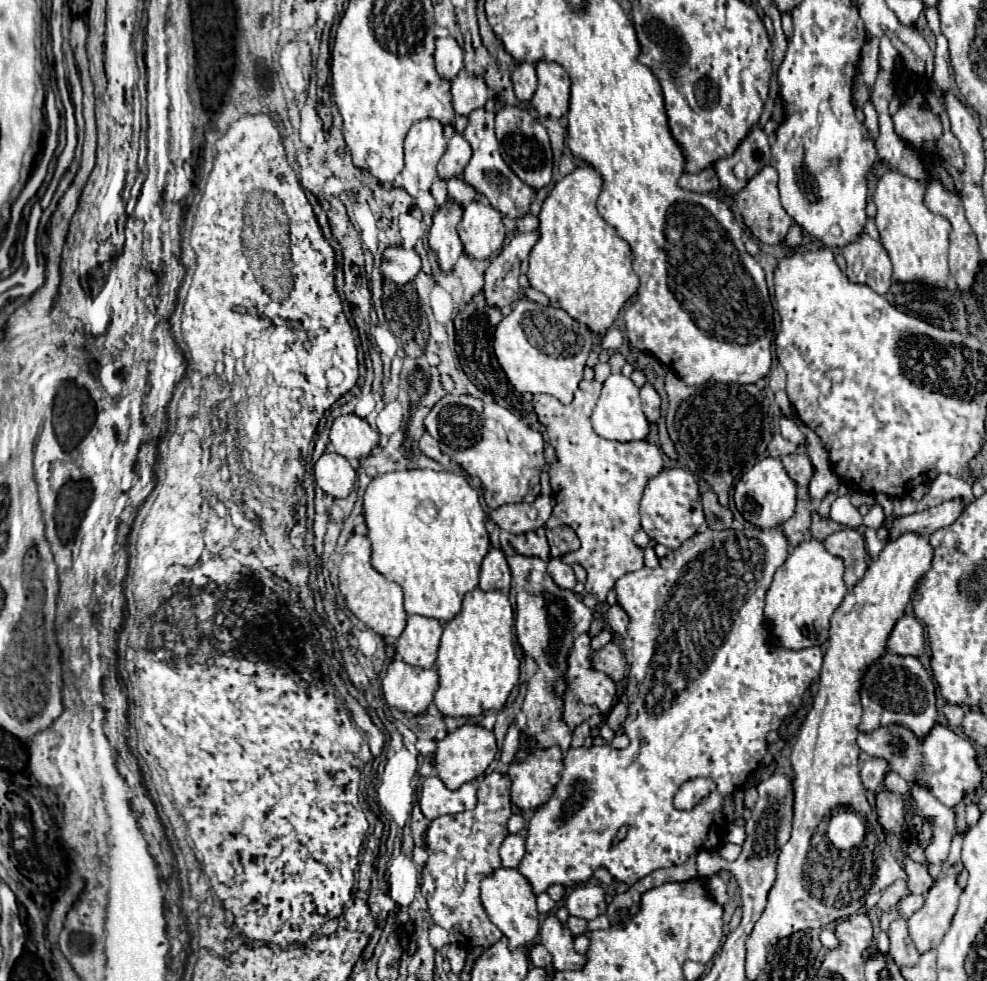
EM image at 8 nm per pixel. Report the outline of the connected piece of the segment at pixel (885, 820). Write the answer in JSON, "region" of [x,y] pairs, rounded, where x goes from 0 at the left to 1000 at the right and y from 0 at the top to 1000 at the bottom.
{"region":[[[895,804],[889,808],[889,831],[891,831],[891,839],[895,841],[895,845],[899,847],[913,847],[915,845],[915,837],[917,837],[917,819],[915,812]]]}

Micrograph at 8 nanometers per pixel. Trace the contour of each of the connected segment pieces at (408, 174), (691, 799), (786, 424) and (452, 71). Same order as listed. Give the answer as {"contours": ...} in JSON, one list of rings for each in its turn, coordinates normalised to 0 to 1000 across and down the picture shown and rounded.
{"contours":[[[[443,121],[420,125],[410,140],[410,170],[406,174],[408,193],[420,201],[425,195],[435,195],[443,182],[443,166],[451,156],[453,142]]],[[[704,792],[698,794],[694,800],[690,800],[688,808],[684,810],[684,823],[698,827],[702,825],[710,814],[714,814],[718,808],[724,806],[724,796],[718,792]]],[[[791,425],[791,443],[797,445],[799,450],[803,448],[803,450],[807,450],[812,456],[816,456],[816,445],[812,445],[812,437],[810,437],[803,429],[799,429],[799,427],[795,427],[795,425]]],[[[447,38],[441,42],[441,68],[451,83],[459,83],[469,70],[469,50],[459,38]]]]}

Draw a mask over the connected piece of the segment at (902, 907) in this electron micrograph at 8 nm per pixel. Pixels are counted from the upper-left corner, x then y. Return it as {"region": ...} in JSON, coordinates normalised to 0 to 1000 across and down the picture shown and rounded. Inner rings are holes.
{"region":[[[919,912],[917,916],[913,916],[911,918],[911,929],[915,931],[915,933],[919,933],[919,935],[923,935],[929,927],[933,927],[933,923],[935,923],[935,912]]]}

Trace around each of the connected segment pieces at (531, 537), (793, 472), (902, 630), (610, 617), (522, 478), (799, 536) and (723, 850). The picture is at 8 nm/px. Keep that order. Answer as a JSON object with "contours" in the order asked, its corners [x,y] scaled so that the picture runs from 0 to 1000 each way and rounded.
{"contours":[[[[534,541],[528,545],[522,545],[518,551],[520,560],[528,566],[536,566],[536,568],[548,568],[548,570],[556,570],[556,556],[554,556],[554,547],[550,543],[544,541]]],[[[801,462],[793,466],[793,476],[807,494],[818,494],[824,486],[824,474],[820,474],[820,466],[816,466],[816,462]]],[[[915,627],[907,635],[899,651],[899,660],[903,666],[909,666],[909,668],[927,668],[927,670],[935,668],[937,643],[927,627]]],[[[621,617],[615,623],[615,635],[617,635],[621,645],[633,647],[635,645],[635,637],[637,637],[637,627],[627,617]]],[[[451,403],[431,425],[431,437],[447,452],[447,460],[455,464],[457,470],[487,488],[495,519],[530,511],[546,492],[546,482],[552,476],[550,443],[504,411],[491,411],[477,403]]],[[[814,503],[810,507],[805,525],[799,531],[795,531],[795,535],[793,535],[793,543],[799,549],[801,558],[805,558],[807,554],[812,554],[818,547],[820,535],[822,535],[822,513],[820,513],[820,505]]],[[[733,859],[727,865],[728,872],[738,878],[744,878],[748,875],[752,863],[742,859]]]]}

